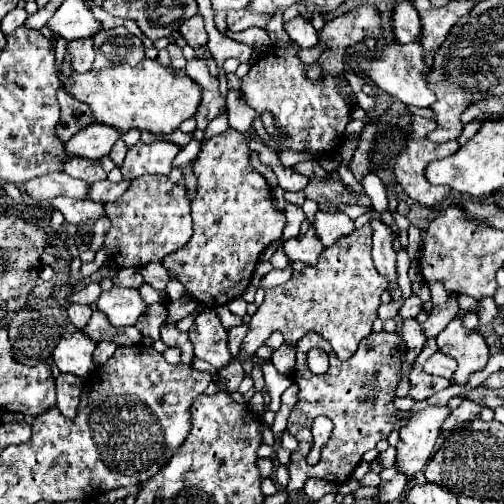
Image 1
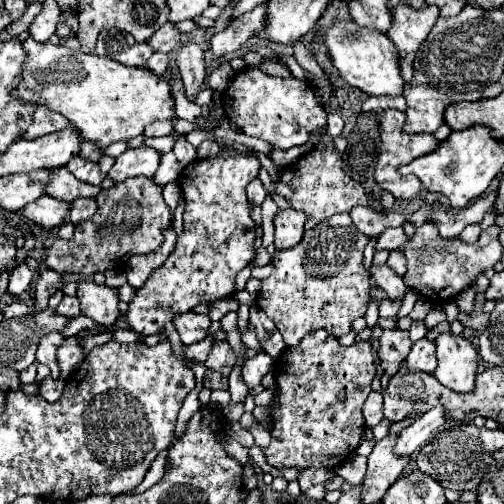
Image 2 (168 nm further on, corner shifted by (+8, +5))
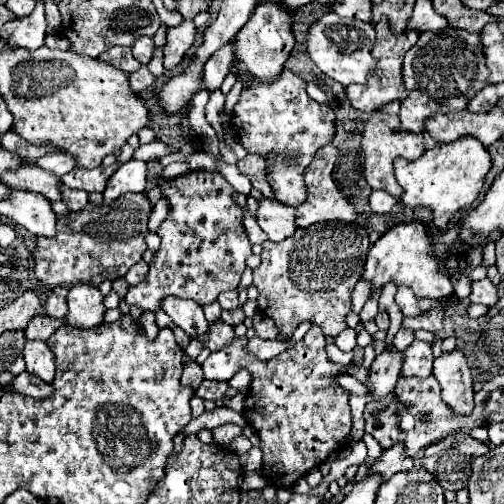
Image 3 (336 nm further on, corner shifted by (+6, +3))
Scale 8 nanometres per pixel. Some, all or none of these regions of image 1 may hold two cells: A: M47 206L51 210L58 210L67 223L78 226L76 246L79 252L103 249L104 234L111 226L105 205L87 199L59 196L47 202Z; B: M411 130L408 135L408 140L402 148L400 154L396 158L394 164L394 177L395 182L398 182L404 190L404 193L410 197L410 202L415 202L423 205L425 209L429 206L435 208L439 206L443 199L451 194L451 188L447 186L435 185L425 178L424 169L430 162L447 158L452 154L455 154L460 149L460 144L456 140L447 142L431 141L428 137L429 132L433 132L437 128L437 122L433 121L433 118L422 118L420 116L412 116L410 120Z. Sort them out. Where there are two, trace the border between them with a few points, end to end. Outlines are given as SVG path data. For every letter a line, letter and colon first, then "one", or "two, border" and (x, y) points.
A: two, border (105, 215), (103, 214), (94, 220), (84, 220), (76, 224)
B: one

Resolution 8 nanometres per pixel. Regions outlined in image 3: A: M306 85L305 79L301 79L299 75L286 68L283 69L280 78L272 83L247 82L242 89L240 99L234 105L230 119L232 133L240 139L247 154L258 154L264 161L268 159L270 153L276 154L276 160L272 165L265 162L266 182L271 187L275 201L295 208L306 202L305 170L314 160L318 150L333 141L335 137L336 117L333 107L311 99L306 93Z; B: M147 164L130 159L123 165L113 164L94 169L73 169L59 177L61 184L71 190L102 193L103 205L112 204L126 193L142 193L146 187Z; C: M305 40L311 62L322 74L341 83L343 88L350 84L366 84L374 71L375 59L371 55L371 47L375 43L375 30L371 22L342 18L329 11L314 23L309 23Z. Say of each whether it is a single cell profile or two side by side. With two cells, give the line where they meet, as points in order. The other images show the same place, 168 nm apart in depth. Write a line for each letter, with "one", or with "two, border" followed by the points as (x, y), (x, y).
A: one
B: two, border (119, 166), (108, 179), (102, 192)
C: one

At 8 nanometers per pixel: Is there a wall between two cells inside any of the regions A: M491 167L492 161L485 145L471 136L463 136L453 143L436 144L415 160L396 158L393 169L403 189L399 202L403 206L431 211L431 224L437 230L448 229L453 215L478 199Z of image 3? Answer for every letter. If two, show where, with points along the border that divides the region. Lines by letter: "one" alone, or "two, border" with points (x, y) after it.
A: one

